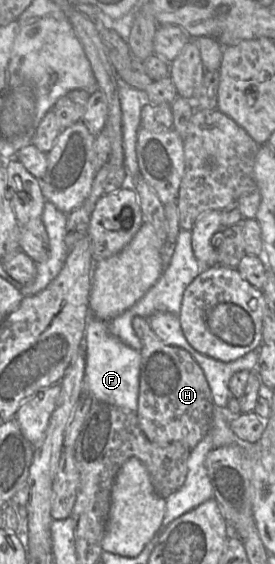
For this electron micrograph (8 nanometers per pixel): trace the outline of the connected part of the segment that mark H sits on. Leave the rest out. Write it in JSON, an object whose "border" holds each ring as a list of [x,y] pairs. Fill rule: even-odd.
{"border":[[[134,317],[132,326],[142,343],[136,412],[139,427],[152,443],[181,443],[192,450],[209,432],[214,413],[213,399],[204,373],[186,350],[164,344],[151,329],[147,318]]]}

